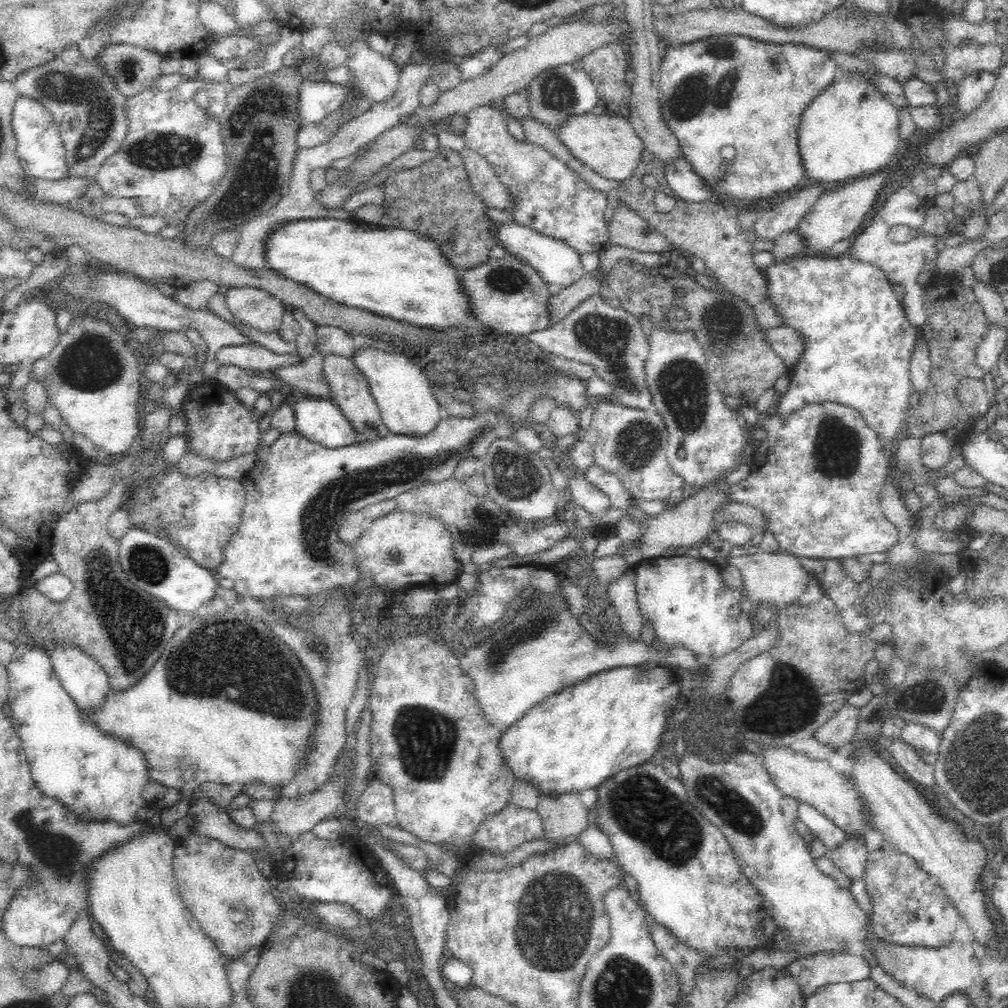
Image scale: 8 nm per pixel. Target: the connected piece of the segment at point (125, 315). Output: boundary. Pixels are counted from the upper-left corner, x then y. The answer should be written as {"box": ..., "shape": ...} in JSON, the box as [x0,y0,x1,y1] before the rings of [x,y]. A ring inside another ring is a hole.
{"box":[59,269,258,380],"shape":[[[83,269],[70,270],[59,284],[64,294],[73,295],[74,298],[88,298],[92,301],[105,303],[115,309],[130,326],[154,329],[156,332],[166,330],[186,331],[189,328],[196,329],[200,333],[201,340],[207,344],[207,359],[201,367],[204,379],[216,380],[218,375],[218,353],[223,347],[228,346],[258,346],[254,338],[248,338],[244,332],[236,328],[236,323],[228,322],[208,310],[186,306],[175,298],[165,295],[158,287],[151,286],[145,279],[123,274],[119,271],[105,273],[89,273]]]}

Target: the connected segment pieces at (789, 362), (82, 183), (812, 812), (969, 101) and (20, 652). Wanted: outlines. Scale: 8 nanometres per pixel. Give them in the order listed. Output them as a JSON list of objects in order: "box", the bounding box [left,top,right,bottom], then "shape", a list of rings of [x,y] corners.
[{"box":[768,325,806,369],"shape":[[[791,325],[776,326],[768,331],[768,345],[780,356],[788,369],[801,360],[806,352],[806,339]]]},{"box":[35,176,95,202],"shape":[[[68,176],[60,180],[35,180],[35,190],[39,190],[43,198],[50,198],[52,202],[69,202],[80,198],[86,188],[94,182],[95,176]]]},{"box":[798,804,846,853],"shape":[[[799,804],[798,819],[806,824],[806,827],[813,834],[817,835],[817,838],[826,845],[829,853],[834,847],[838,847],[846,838],[844,830],[836,826],[836,823],[831,822],[828,817],[810,806],[810,804]]]},{"box":[956,70,997,114],"shape":[[[980,70],[963,76],[956,84],[957,110],[959,113],[970,114],[992,90],[997,74],[993,71]]]},{"box":[6,641,155,825],"shape":[[[26,641],[14,650],[14,656],[6,667],[9,678],[7,702],[11,706],[11,723],[26,751],[32,778],[44,794],[68,804],[68,807],[84,822],[111,820],[126,825],[141,808],[155,806],[154,802],[143,799],[143,789],[149,780],[140,750],[132,748],[116,737],[104,736],[104,733],[100,733],[100,729],[96,729],[96,725],[88,721],[88,717],[82,716],[81,710],[55,673],[49,649]]]}]

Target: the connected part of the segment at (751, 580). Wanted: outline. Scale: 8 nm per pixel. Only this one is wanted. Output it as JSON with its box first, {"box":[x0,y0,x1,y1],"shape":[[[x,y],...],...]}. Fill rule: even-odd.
{"box":[722,551,814,609],"shape":[[[767,551],[767,552],[754,552],[744,556],[727,556],[727,560],[722,560],[725,563],[730,563],[739,569],[741,578],[743,579],[743,588],[740,589],[742,596],[749,597],[750,602],[758,600],[769,600],[773,603],[775,609],[782,608],[783,606],[790,605],[791,603],[798,602],[800,595],[805,592],[807,584],[814,577],[812,572],[803,565],[803,557],[796,554],[788,554],[786,552]]]}

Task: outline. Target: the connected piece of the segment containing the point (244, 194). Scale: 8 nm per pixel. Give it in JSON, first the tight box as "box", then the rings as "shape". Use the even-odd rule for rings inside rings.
{"box":[183,65,304,246],"shape":[[[298,65],[280,67],[254,78],[253,82],[234,85],[228,90],[224,112],[219,116],[220,135],[228,155],[228,170],[212,194],[197,203],[183,224],[185,242],[209,246],[210,238],[221,227],[236,226],[268,212],[282,197],[280,190],[289,186],[295,158],[299,152],[296,140],[303,125],[300,108],[300,85],[304,79]]]}

